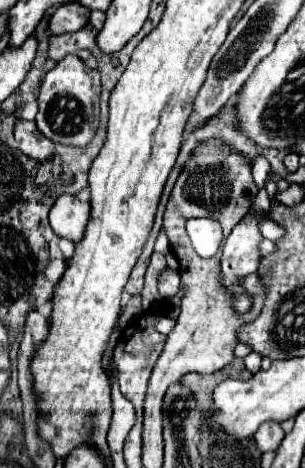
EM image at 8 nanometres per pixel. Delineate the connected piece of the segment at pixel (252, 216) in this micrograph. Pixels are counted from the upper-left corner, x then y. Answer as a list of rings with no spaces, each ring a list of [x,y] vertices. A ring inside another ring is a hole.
[[[250,208],[248,214],[234,226],[232,234],[228,236],[224,250],[222,250],[222,272],[224,272],[224,286],[234,292],[236,302],[234,308],[238,312],[246,312],[250,308],[250,298],[238,288],[238,278],[252,274],[260,266],[260,242],[262,232],[260,224],[272,220],[268,210]]]

